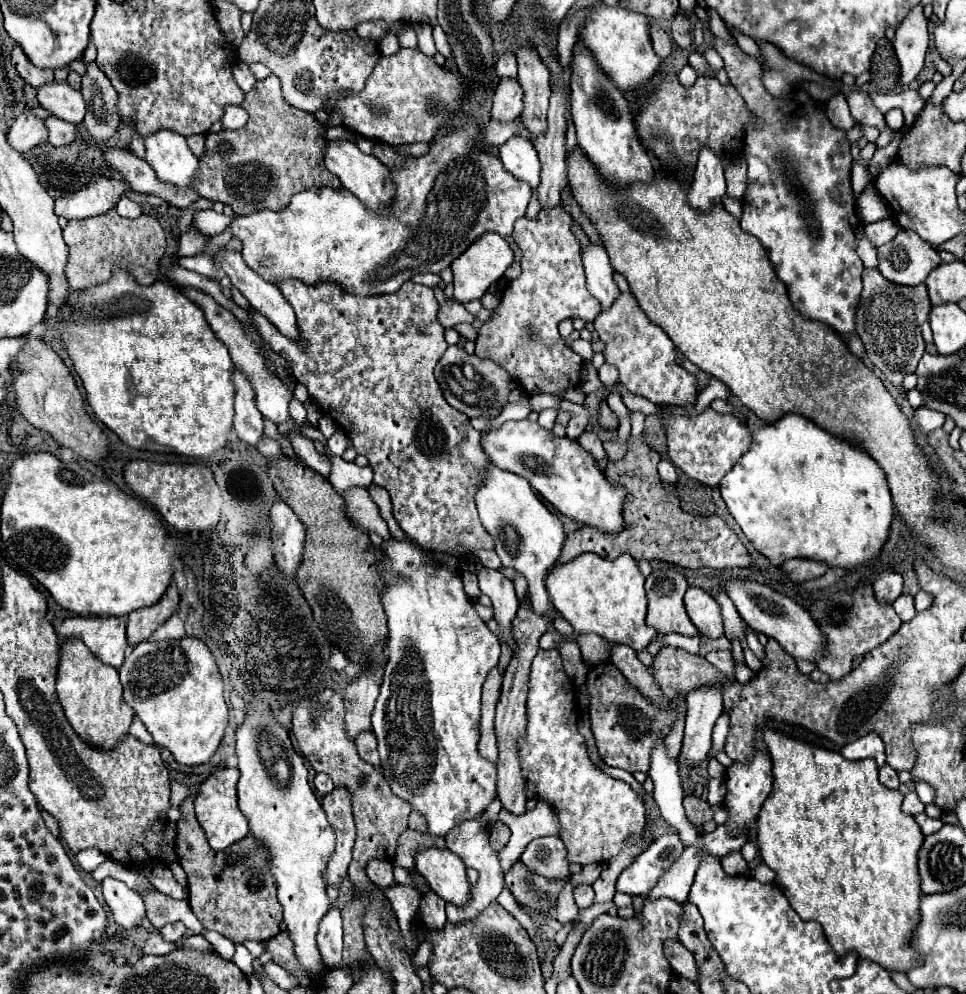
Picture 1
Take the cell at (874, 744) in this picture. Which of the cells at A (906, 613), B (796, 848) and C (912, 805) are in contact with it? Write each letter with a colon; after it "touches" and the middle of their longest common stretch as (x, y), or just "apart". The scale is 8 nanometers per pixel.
A: apart
B: touches (858, 760)
C: apart

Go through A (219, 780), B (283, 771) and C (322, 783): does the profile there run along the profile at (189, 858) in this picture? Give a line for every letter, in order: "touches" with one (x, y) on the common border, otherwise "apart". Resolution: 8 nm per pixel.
A: touches (204, 831)
B: touches (270, 872)
C: apart

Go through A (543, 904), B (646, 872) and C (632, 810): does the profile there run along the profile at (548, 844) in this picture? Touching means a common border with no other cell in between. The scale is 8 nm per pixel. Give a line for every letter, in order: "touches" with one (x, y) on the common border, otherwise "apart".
A: touches (540, 873)
B: apart
C: touches (565, 848)

